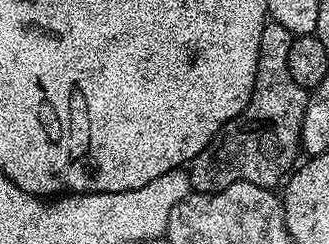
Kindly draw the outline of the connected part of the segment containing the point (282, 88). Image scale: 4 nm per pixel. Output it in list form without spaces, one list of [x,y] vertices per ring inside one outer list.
[[[268,20],[261,31],[257,75],[249,103],[235,118],[223,125],[222,131],[209,142],[205,151],[189,162],[194,192],[215,193],[238,181],[271,189],[292,172],[296,164],[295,156],[301,153],[303,116],[309,96],[308,90],[293,83],[293,75],[289,75],[289,47],[292,40],[291,33],[285,31],[285,27]]]

